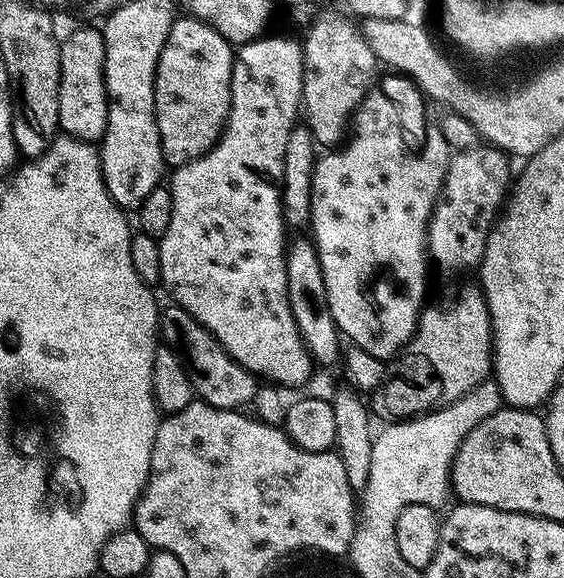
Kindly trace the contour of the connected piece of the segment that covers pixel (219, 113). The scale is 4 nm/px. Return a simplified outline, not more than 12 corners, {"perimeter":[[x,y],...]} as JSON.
{"perimeter":[[176,17],[155,73],[168,167],[197,160],[231,111],[235,50]]}

